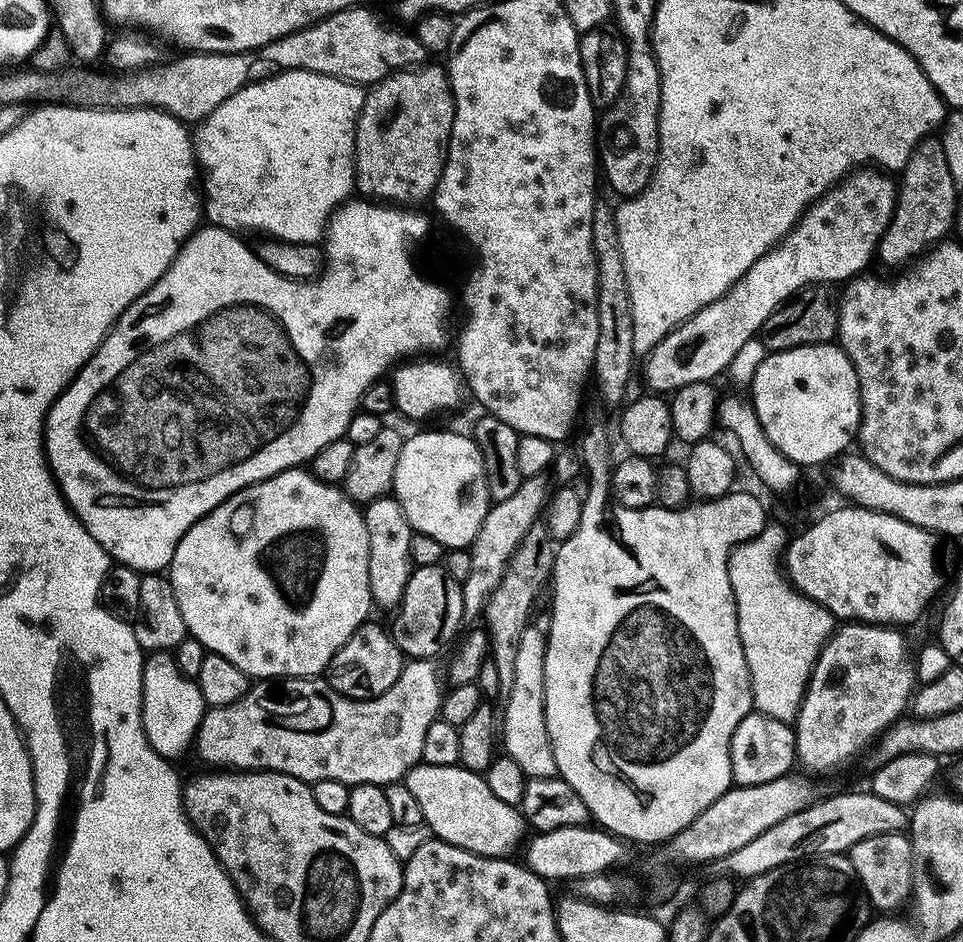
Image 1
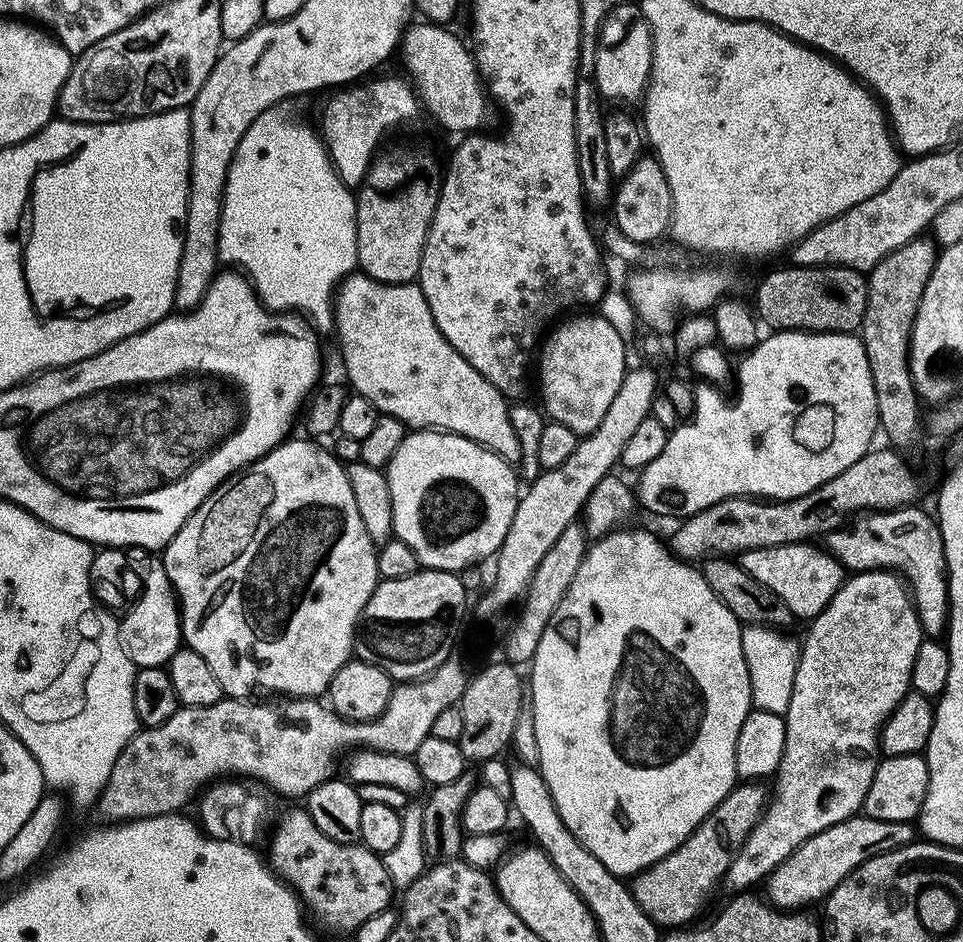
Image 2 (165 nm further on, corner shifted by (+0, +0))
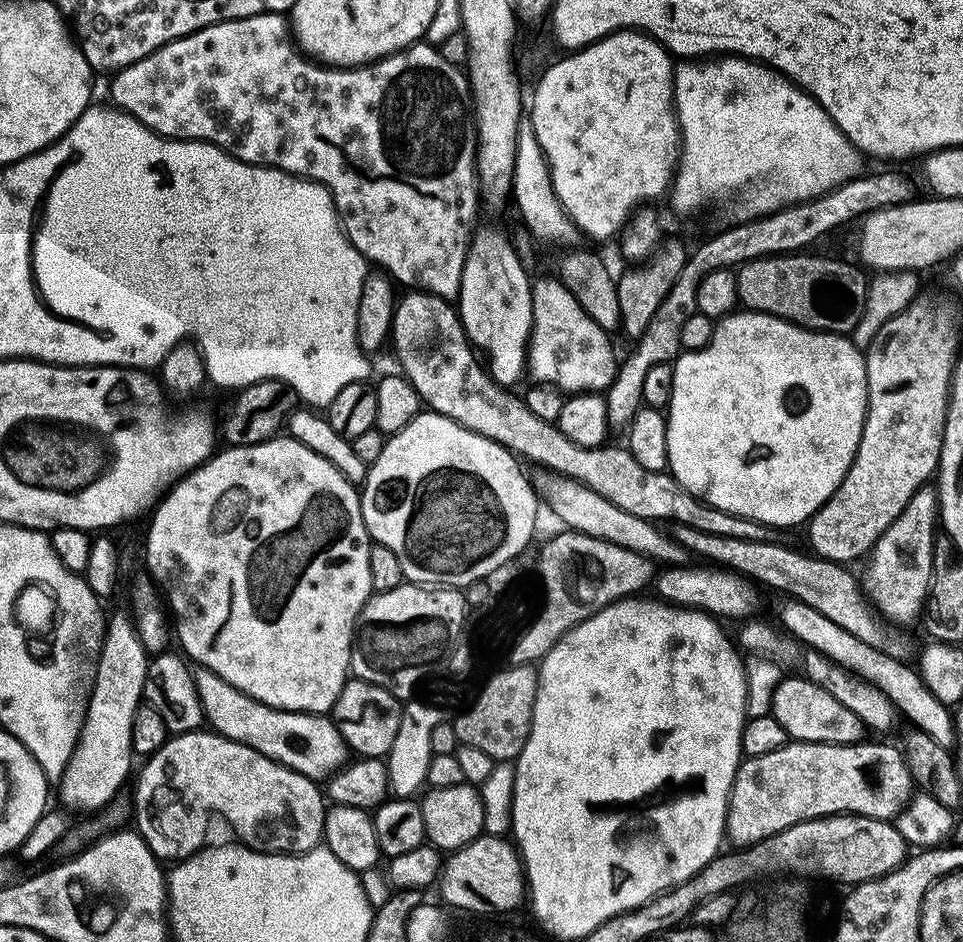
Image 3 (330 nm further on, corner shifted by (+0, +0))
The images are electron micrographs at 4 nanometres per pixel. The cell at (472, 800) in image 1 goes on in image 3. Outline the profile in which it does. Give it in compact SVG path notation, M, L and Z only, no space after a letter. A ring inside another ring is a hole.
M197 667L194 675L207 727L219 736L250 746L250 750L258 750L258 754L317 782L327 781L349 763L348 743L327 715L271 708L242 694L209 668Z

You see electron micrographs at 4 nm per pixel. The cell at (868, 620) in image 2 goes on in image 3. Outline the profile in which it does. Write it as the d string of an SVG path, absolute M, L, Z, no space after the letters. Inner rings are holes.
M925 486L910 506L882 534L867 557L868 569L862 575L862 589L885 621L893 626L912 626L924 615L928 594L932 591L932 563L935 558L934 533L938 528L938 496Z

